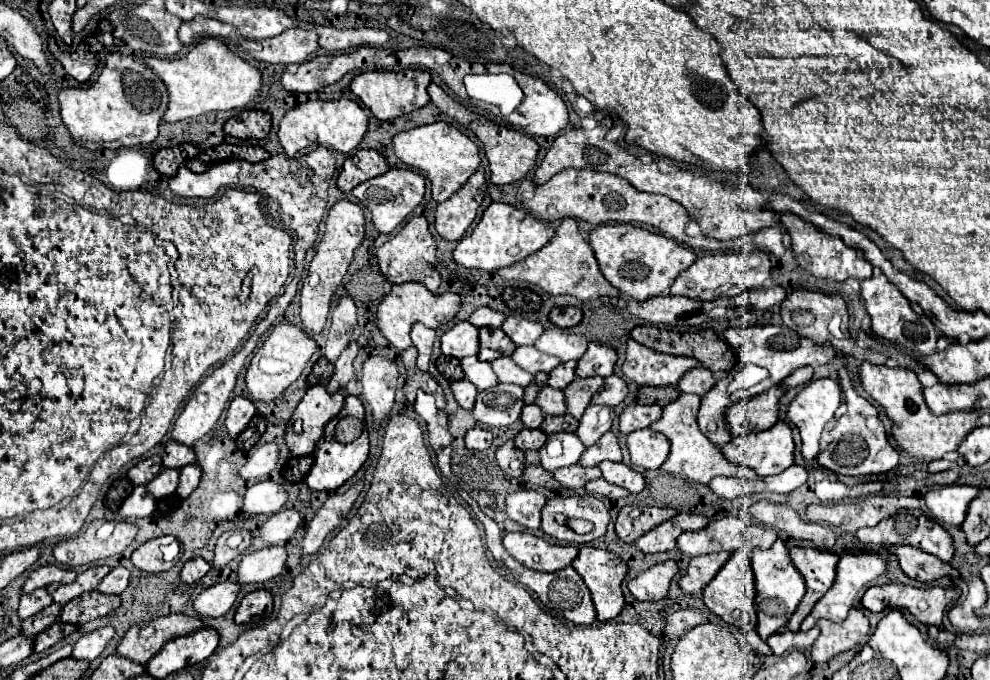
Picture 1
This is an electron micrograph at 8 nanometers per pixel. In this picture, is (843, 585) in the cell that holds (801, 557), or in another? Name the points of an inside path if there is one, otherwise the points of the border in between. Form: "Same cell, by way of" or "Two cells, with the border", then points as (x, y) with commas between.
Two cells, with the border (799, 631), (804, 618), (812, 612), (816, 602), (832, 587), (839, 557)

